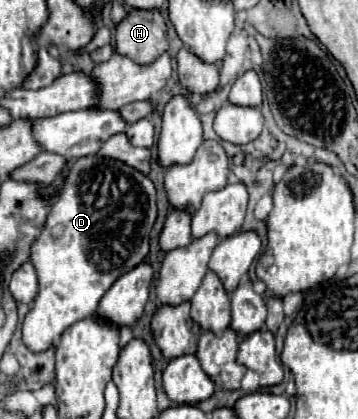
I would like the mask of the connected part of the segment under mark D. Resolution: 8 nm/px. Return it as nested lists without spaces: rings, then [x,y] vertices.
[[[97,154],[73,160],[69,174],[63,178],[63,184],[55,196],[43,232],[31,248],[31,262],[39,278],[39,294],[31,312],[23,320],[23,342],[29,350],[47,350],[65,328],[81,318],[91,316],[111,284],[145,260],[149,252],[149,232],[155,218],[157,194],[153,182],[145,174],[129,168],[129,164],[121,164],[121,160],[105,160]]]

